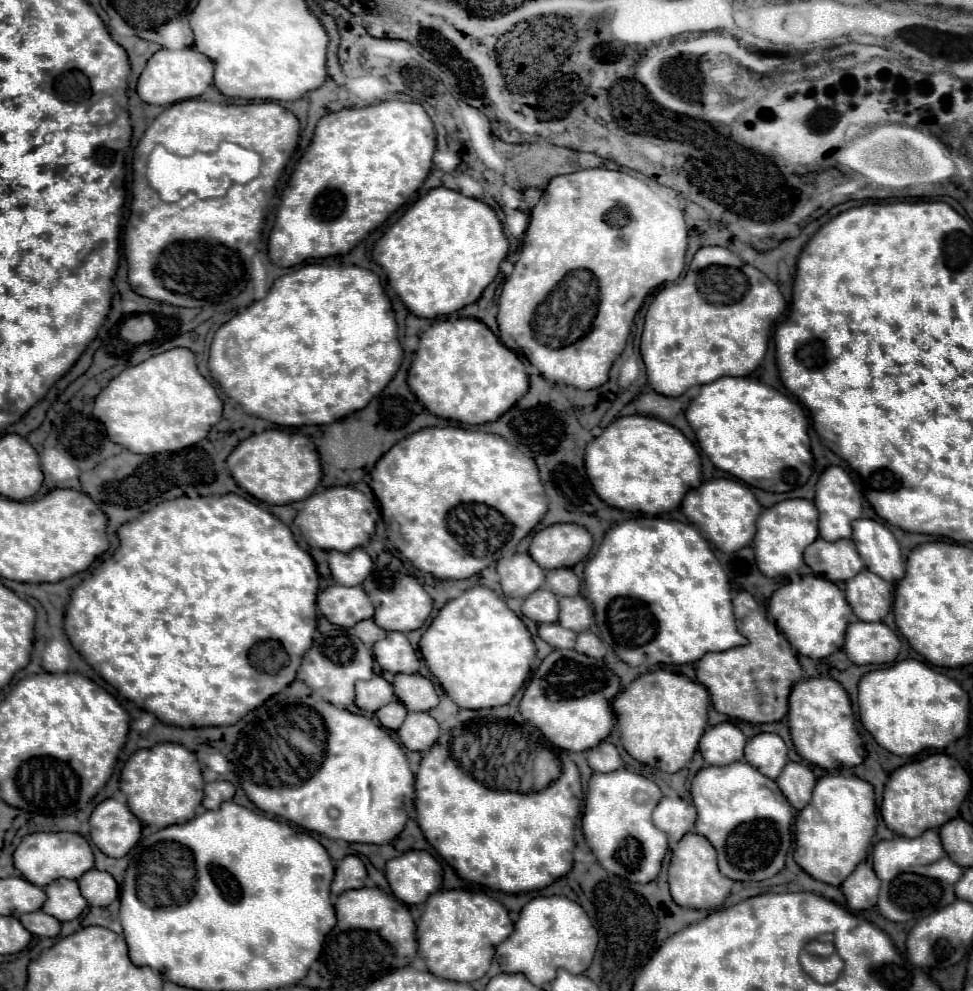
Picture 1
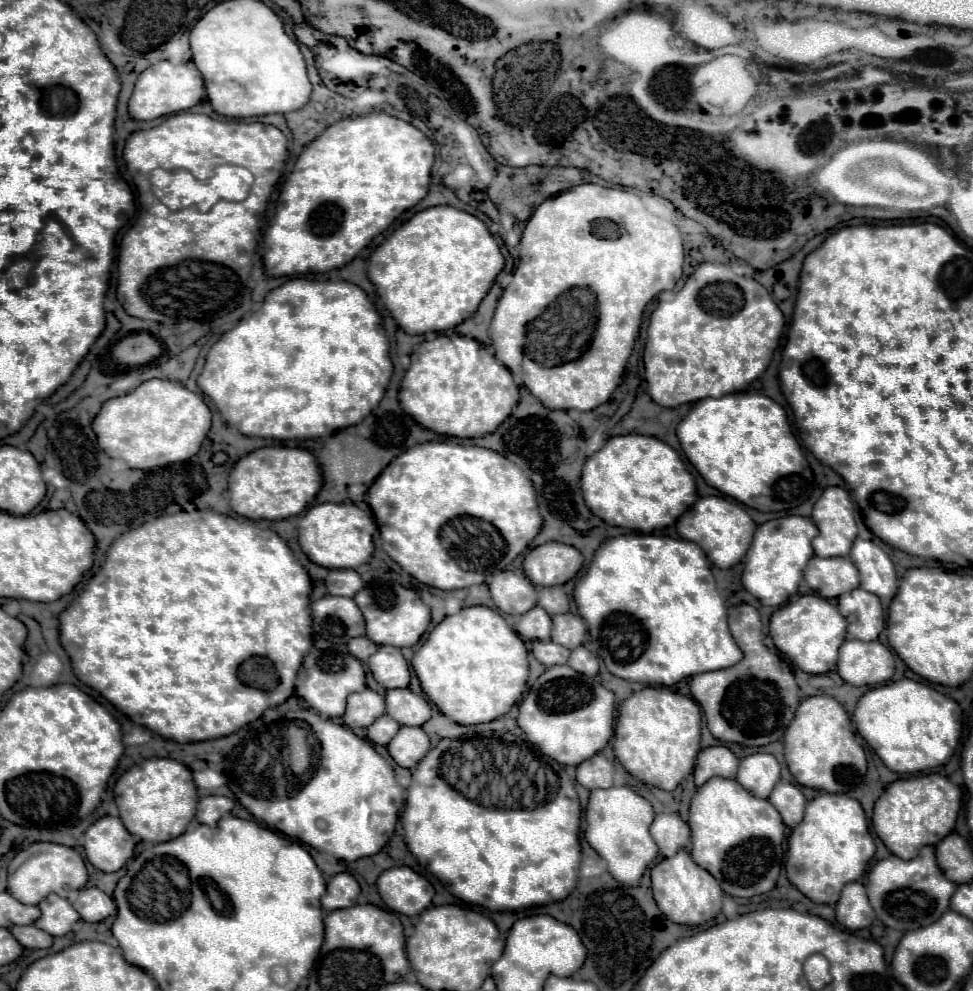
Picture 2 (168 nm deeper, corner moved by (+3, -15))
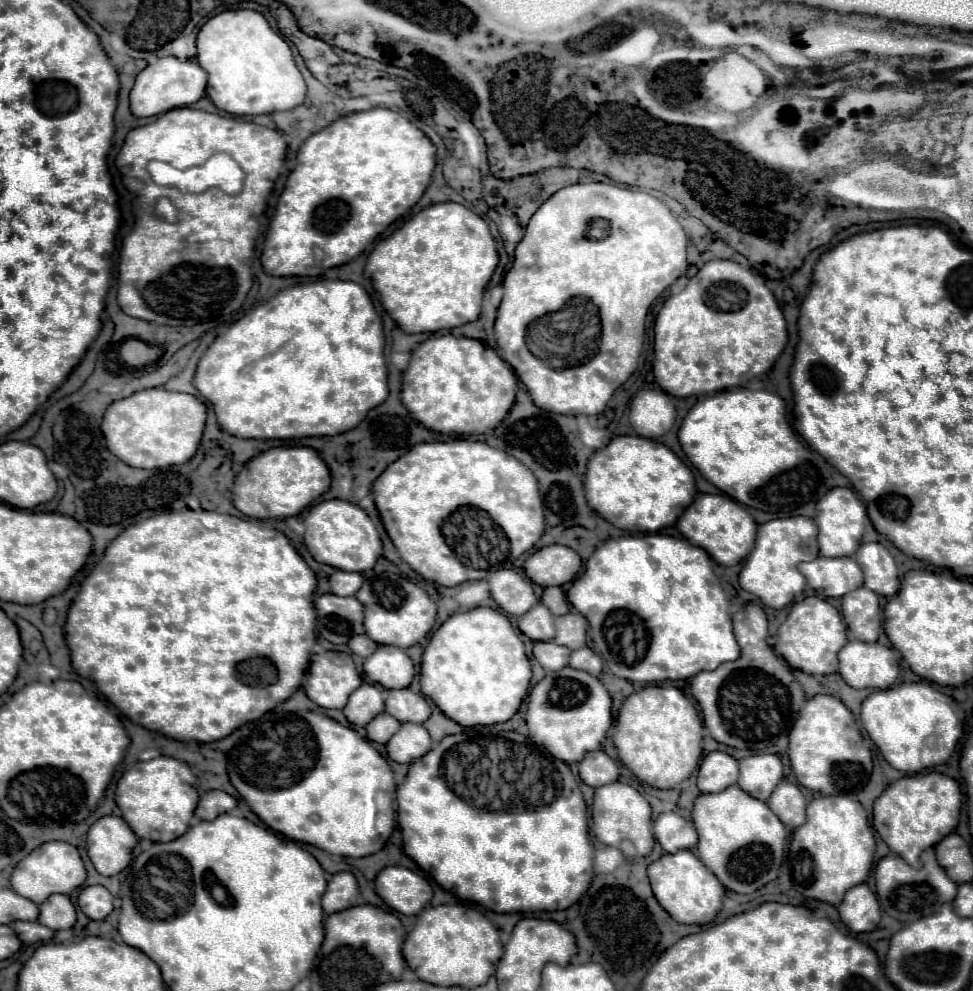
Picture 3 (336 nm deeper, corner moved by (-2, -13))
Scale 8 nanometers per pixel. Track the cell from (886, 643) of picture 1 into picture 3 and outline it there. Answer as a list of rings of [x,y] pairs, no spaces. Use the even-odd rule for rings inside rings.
[[[851,640],[839,652],[839,674],[853,688],[889,688],[899,676],[899,664],[891,648]]]

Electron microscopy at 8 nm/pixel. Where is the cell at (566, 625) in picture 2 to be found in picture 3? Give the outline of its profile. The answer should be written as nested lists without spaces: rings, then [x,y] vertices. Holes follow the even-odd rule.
[[[569,612],[555,618],[555,638],[553,642],[559,642],[561,646],[567,646],[569,650],[577,650],[585,646],[585,634],[587,634],[587,620],[577,614]]]

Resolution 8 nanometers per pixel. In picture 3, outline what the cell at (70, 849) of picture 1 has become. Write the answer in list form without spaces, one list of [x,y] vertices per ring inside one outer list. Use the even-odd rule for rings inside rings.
[[[45,842],[41,846],[37,846],[27,858],[23,858],[11,874],[11,888],[35,902],[35,904],[43,904],[51,894],[59,892],[59,894],[71,894],[73,890],[77,890],[87,878],[87,870],[83,866],[83,860],[79,856],[79,850],[67,842]]]

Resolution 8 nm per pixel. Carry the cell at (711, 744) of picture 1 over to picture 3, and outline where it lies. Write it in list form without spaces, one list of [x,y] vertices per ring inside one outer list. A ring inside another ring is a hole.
[[[711,752],[701,762],[697,788],[701,792],[719,792],[725,790],[727,786],[737,784],[737,778],[739,778],[739,762],[727,752]]]

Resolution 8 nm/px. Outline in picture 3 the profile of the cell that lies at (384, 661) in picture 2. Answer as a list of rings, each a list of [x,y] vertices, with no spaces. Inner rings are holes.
[[[379,646],[363,664],[365,674],[383,688],[407,688],[413,680],[413,662],[397,646]]]

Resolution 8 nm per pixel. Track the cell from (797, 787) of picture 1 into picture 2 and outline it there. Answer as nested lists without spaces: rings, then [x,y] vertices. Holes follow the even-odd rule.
[[[778,782],[774,786],[774,792],[768,796],[768,800],[770,804],[774,804],[774,808],[778,808],[788,828],[796,828],[802,822],[806,798],[798,786],[788,784],[788,782]]]

